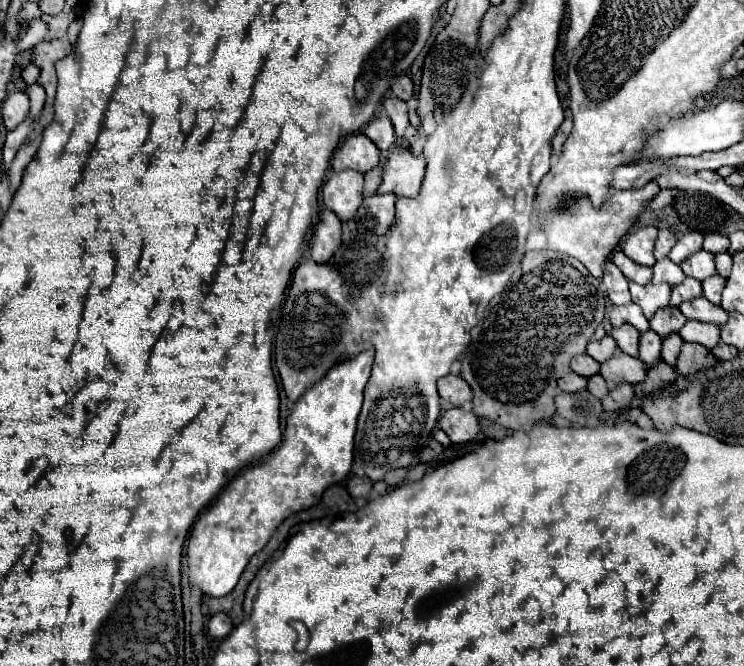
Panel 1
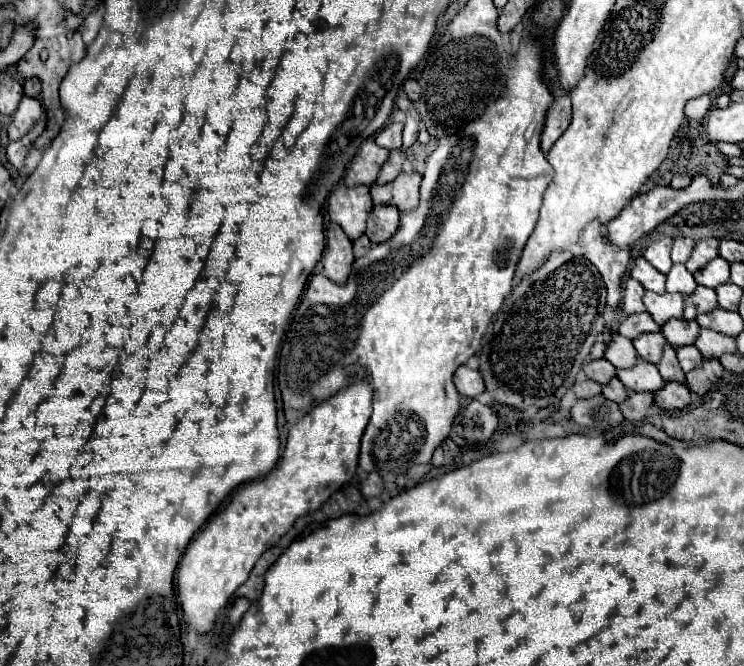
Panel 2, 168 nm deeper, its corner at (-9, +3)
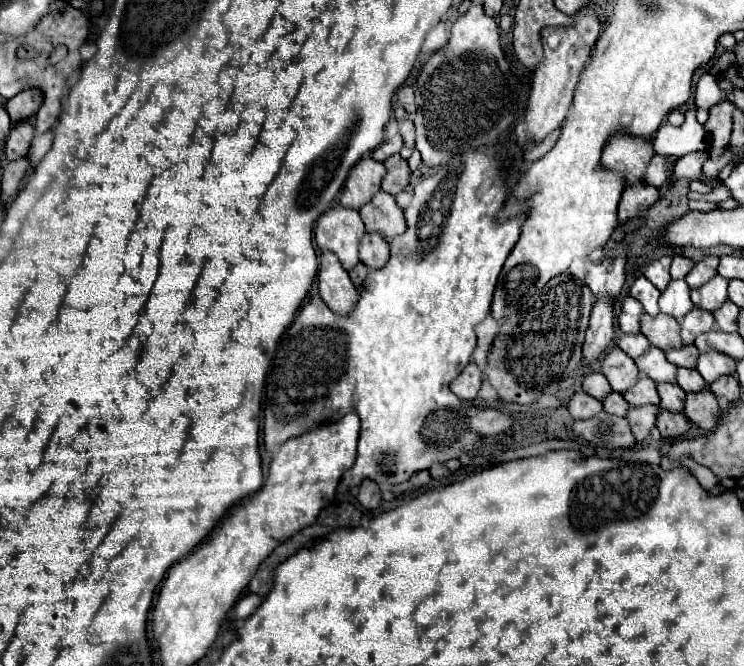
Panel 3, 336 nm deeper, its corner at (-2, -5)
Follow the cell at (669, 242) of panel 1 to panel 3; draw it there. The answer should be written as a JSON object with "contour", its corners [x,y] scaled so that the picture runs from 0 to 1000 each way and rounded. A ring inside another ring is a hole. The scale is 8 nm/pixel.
{"contour":[[[909,383],[909,386],[906,386],[906,392],[903,392],[903,404],[901,404],[903,419],[919,419],[919,416],[927,410],[927,404],[930,404],[930,401],[933,401],[933,395],[930,395],[925,386]]]}

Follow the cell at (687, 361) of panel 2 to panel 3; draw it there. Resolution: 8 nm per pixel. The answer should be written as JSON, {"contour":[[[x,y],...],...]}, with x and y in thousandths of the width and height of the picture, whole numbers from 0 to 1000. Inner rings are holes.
{"contour":[[[911,554],[911,578],[922,587],[922,590],[935,590],[935,587],[946,587],[952,578],[949,572],[938,563],[935,554]]]}

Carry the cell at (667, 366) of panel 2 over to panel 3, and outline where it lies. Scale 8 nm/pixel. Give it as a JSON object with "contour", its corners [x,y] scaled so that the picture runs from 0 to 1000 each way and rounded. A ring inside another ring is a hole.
{"contour":[[[884,575],[884,593],[887,593],[887,614],[917,620],[919,617],[919,596],[922,590],[909,575]]]}

